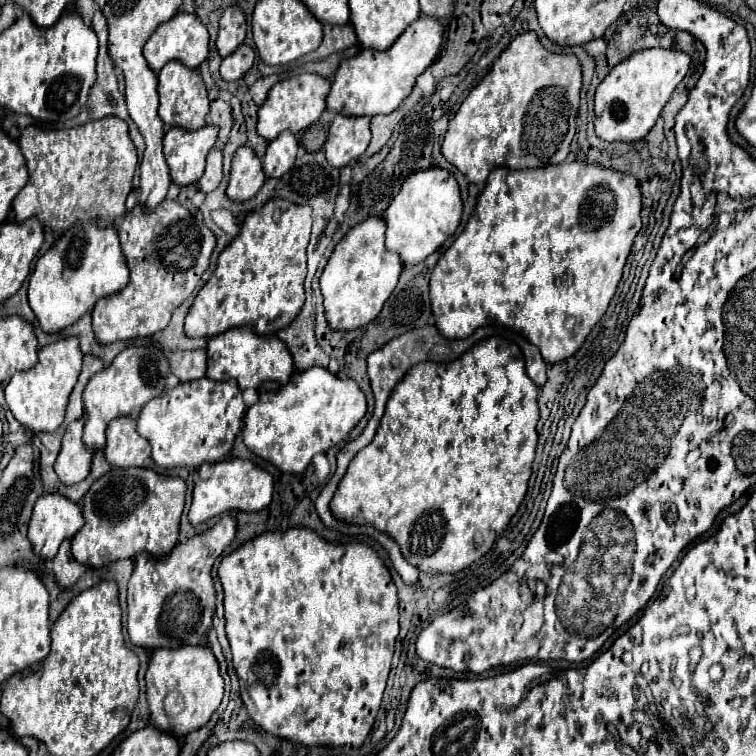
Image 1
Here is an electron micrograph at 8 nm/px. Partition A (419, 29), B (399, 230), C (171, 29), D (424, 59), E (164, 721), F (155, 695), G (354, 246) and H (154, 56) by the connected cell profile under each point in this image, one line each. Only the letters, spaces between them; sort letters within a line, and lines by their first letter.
A D
B
C H
E F
G

